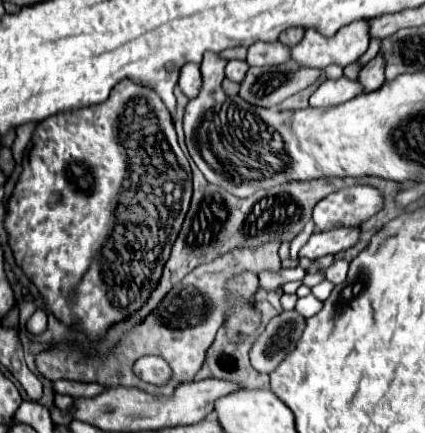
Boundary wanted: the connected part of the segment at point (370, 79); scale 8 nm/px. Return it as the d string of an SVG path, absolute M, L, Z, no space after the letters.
M378 53L372 61L368 61L362 67L358 79L364 83L366 91L376 91L384 85L384 65L386 65L386 61L384 61L382 53Z

